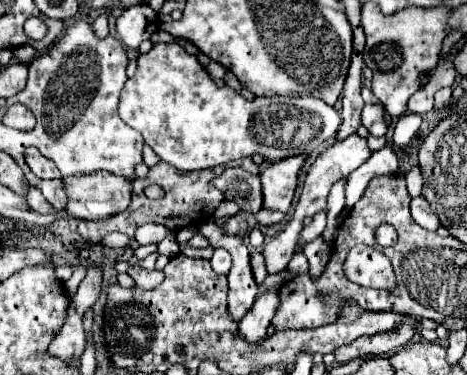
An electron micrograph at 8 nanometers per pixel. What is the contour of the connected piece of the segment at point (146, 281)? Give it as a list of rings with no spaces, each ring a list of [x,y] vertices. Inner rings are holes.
[[[131,265],[127,269],[127,273],[133,277],[135,285],[139,285],[143,289],[153,289],[153,287],[157,287],[163,281],[163,271],[157,271],[157,269],[147,271],[147,269],[139,267],[139,265]]]

